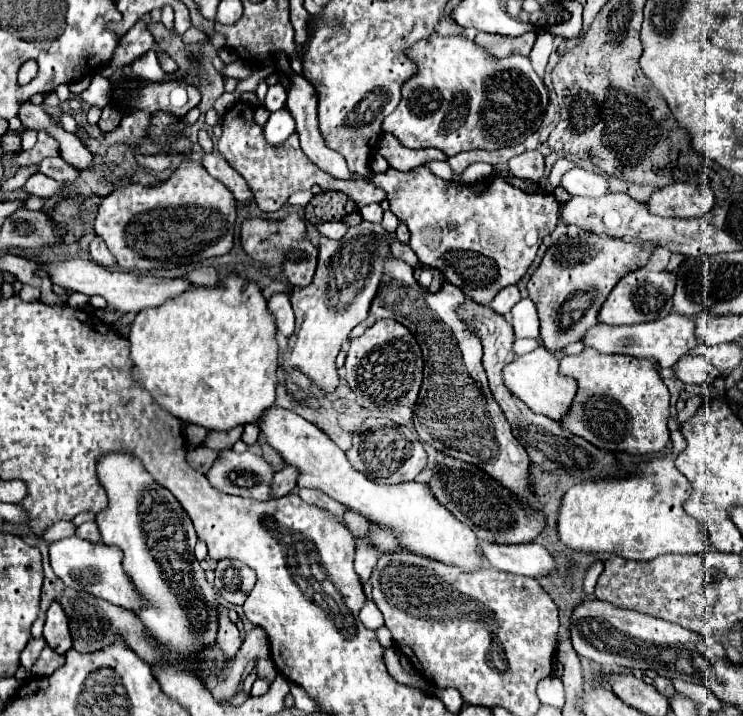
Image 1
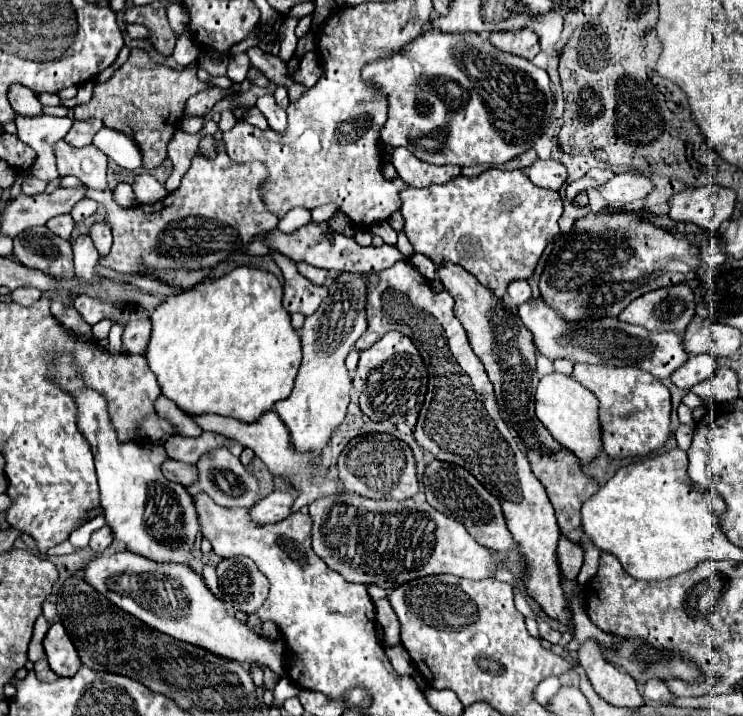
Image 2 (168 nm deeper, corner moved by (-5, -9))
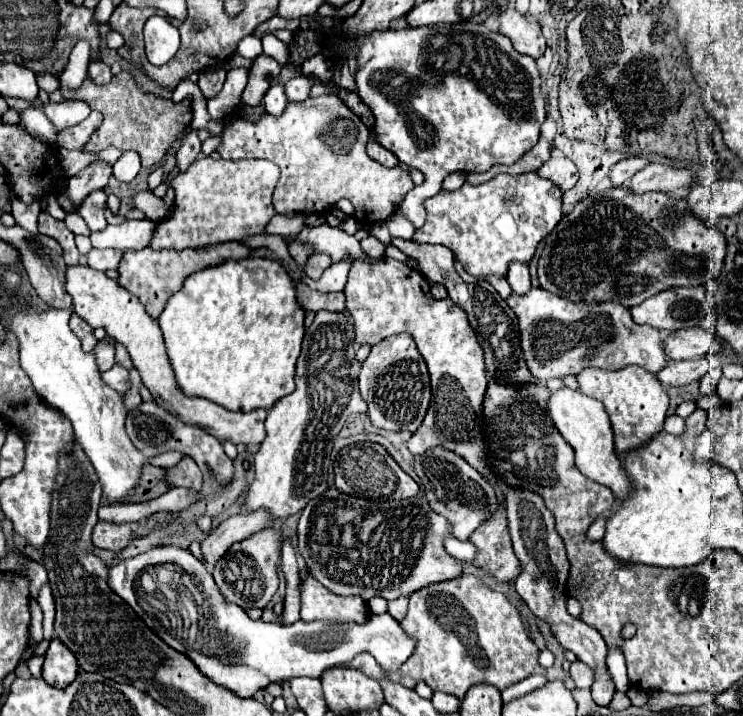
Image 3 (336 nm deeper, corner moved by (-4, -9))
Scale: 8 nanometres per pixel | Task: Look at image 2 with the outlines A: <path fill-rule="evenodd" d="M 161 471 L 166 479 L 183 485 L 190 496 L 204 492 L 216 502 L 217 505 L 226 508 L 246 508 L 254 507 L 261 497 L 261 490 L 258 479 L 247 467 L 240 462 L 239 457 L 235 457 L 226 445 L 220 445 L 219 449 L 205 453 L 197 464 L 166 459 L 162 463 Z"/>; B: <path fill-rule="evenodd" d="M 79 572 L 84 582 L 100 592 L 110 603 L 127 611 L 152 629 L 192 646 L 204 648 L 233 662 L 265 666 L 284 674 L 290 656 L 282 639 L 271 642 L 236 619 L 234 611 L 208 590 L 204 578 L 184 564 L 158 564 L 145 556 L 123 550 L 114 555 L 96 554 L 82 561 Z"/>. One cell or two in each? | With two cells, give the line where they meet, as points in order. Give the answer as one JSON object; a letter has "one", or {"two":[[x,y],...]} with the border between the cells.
{"A":{"two":[[197,464],[198,476],[186,488]]},"B":"one"}

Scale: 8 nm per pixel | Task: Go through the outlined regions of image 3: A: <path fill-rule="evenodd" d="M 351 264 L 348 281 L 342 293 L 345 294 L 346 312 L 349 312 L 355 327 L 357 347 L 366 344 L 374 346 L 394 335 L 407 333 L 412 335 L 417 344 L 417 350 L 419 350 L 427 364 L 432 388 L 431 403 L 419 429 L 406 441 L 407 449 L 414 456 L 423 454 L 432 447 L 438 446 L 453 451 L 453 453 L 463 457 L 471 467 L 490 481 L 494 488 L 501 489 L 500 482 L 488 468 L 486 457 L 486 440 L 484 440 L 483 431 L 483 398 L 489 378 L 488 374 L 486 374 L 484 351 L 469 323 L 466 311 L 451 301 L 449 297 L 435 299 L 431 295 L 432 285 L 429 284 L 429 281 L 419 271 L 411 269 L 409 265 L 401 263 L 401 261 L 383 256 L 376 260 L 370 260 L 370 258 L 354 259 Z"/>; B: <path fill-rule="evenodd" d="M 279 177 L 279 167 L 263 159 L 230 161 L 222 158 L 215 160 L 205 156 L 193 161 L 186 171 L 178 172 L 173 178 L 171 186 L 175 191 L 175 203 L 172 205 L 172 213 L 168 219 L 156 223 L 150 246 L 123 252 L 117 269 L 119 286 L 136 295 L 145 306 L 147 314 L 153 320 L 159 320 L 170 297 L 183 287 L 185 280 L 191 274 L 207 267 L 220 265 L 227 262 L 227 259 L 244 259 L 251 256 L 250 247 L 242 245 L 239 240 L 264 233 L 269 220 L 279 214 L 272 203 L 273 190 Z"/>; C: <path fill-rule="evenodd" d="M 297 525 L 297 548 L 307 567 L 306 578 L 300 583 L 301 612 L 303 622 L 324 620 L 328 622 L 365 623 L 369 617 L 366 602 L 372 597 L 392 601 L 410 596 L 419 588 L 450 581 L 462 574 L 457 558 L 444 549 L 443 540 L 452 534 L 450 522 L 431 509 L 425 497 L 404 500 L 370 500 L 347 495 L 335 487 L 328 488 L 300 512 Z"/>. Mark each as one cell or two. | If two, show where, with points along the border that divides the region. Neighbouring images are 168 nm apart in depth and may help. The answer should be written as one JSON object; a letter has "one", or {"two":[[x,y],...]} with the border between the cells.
{"A":"one","B":{"two":[[238,242],[215,242],[212,245],[180,250],[155,249],[149,246]]},"C":{"two":[[307,574],[316,578],[335,594],[342,596],[357,595],[366,601]]}}

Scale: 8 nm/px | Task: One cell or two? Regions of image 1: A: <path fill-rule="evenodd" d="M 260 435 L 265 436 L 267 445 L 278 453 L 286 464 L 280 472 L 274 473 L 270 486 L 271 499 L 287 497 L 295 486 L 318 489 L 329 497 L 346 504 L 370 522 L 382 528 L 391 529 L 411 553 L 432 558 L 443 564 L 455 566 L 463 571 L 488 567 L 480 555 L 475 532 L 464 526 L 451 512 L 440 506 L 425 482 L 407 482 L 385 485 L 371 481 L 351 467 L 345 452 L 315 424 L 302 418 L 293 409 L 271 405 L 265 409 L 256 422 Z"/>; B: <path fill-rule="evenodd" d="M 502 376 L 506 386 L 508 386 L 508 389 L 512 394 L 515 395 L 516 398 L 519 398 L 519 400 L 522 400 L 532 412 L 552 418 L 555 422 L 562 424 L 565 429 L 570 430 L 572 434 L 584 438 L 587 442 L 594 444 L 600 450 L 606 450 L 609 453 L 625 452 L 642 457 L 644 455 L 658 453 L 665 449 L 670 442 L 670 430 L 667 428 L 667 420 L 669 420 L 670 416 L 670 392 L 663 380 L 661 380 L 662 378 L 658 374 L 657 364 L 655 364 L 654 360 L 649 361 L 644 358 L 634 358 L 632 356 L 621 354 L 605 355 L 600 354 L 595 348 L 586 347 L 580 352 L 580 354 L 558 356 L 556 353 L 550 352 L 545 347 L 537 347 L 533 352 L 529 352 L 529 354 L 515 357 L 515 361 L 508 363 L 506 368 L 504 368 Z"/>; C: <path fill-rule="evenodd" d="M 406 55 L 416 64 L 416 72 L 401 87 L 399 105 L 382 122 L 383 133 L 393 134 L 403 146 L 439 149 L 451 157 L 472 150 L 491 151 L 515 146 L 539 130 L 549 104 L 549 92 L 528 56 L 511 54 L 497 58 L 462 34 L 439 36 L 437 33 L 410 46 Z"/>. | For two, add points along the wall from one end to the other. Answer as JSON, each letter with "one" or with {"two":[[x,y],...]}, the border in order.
{"A":{"two":[[286,467],[292,466],[298,472],[295,478],[297,485]]},"B":{"two":[[559,356],[558,369],[571,376],[577,383],[573,401],[560,422]]},"C":"one"}

